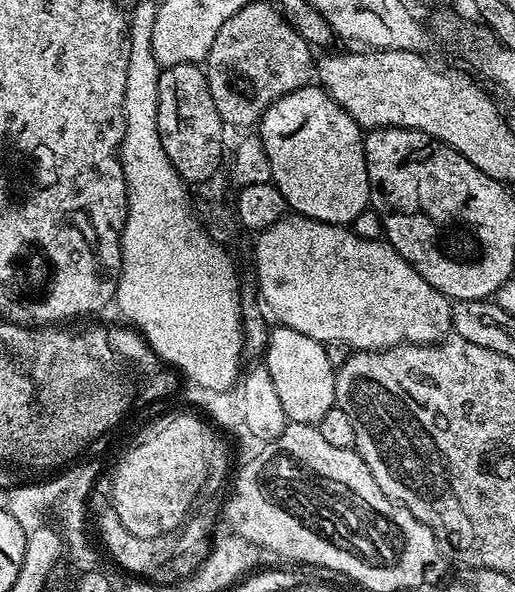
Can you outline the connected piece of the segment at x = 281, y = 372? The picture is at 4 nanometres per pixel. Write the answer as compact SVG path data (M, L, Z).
M276 326L268 338L266 363L287 419L294 424L319 425L326 410L336 402L336 369L330 366L324 345L306 338L306 334L298 334L298 330Z

